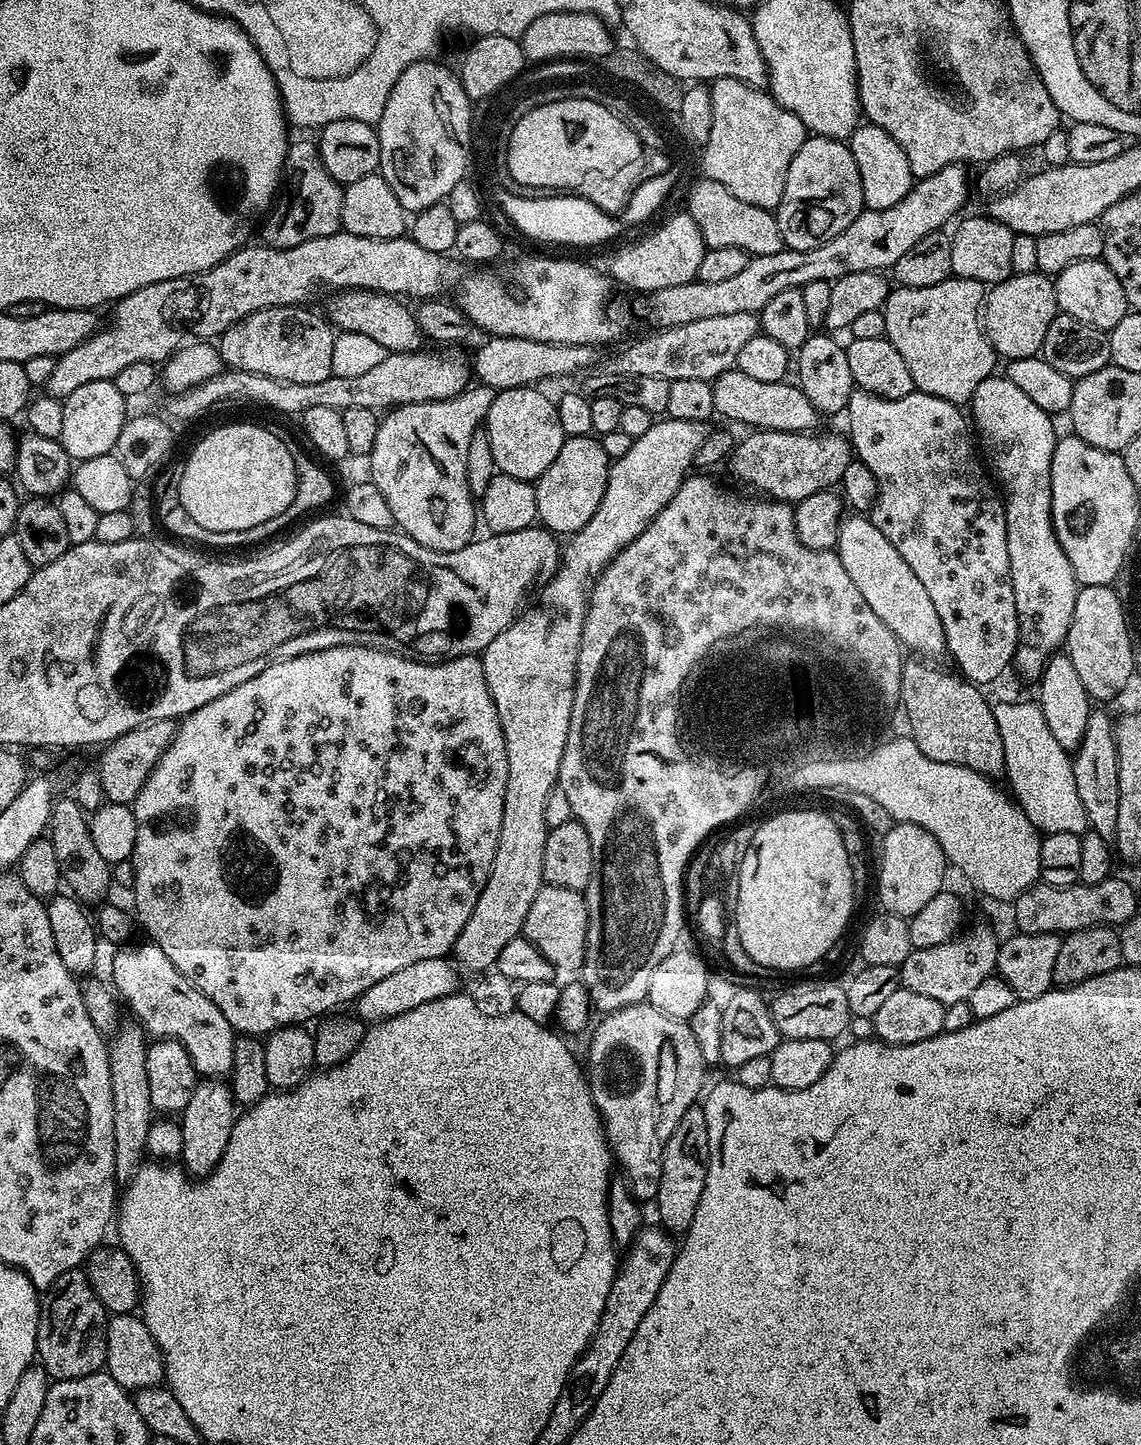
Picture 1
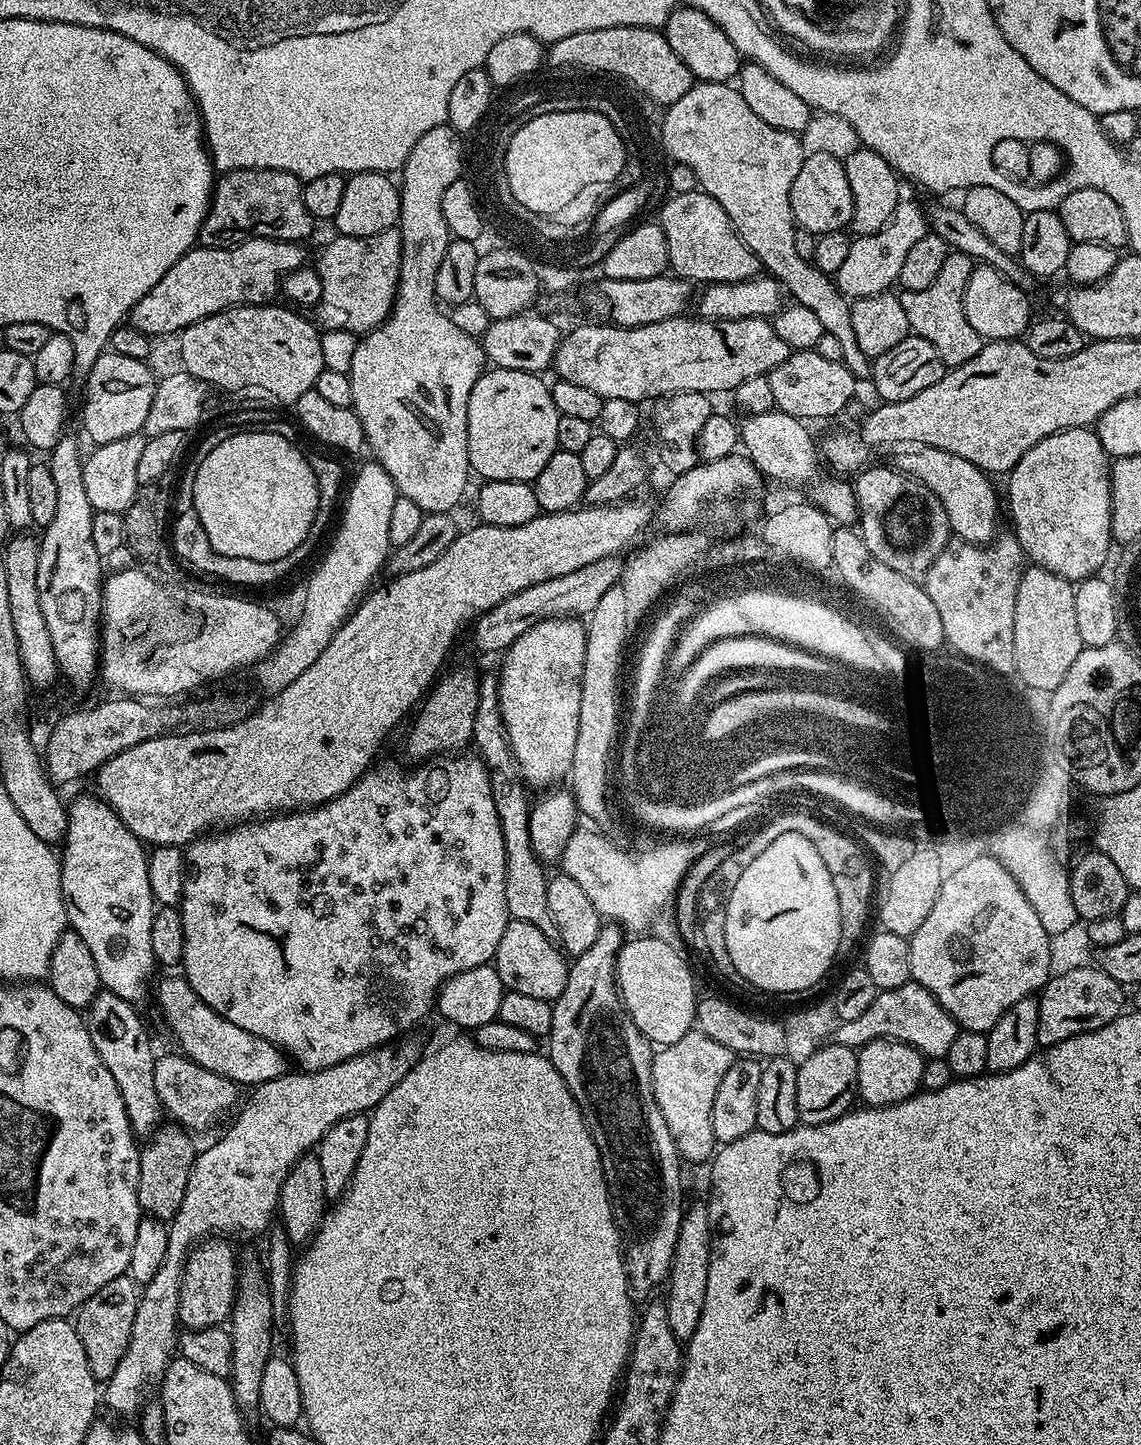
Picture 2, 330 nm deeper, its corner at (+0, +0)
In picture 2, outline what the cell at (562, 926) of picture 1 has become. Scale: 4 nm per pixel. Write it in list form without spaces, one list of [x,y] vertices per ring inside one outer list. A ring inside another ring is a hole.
[[[509,919],[506,930],[502,930],[502,939],[498,941],[494,967],[507,991],[554,1002],[562,994],[562,990],[566,990],[570,964],[565,953],[550,938],[546,938],[546,934],[538,930],[538,926]]]

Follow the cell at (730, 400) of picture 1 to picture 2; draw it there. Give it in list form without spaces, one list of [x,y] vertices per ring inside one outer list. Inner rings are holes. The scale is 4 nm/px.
[[[916,446],[911,450],[897,451],[896,454],[894,464],[899,471],[938,494],[938,500],[946,506],[948,524],[959,539],[981,546],[987,546],[996,539],[996,523],[1000,520],[1002,500],[996,497],[993,477],[989,473],[974,466],[974,462],[966,462],[966,458],[958,458],[958,454],[950,454],[950,450],[941,448]]]

